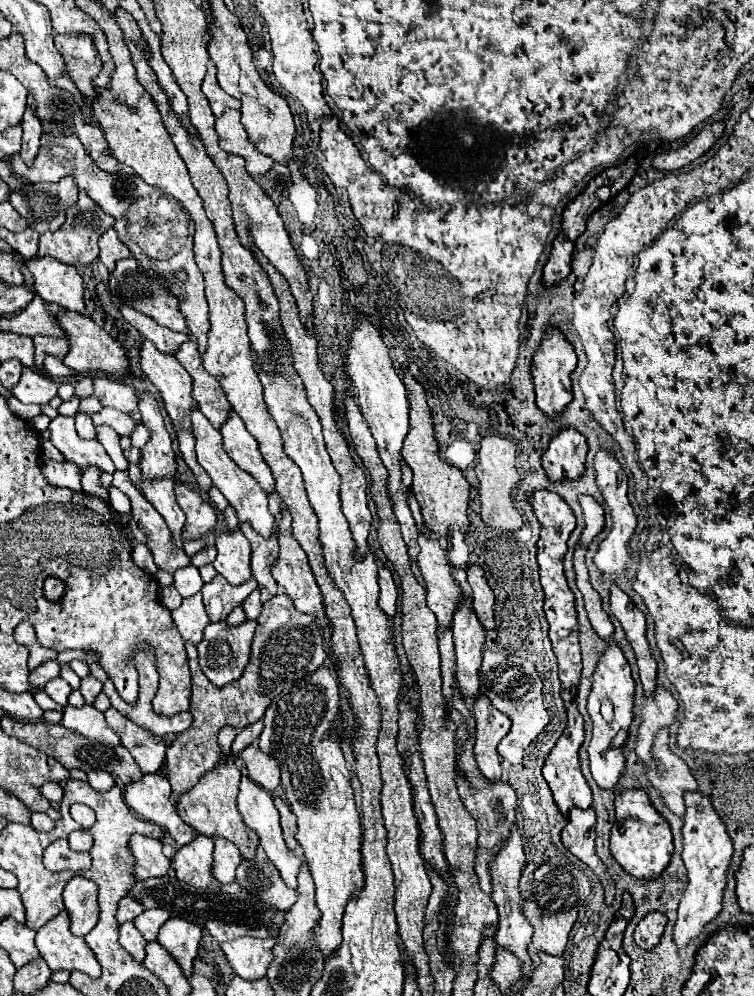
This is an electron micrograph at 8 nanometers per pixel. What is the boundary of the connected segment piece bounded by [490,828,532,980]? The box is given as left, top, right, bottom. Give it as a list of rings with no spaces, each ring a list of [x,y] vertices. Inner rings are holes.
[[[512,828],[512,836],[508,838],[506,846],[500,850],[500,854],[490,862],[490,874],[492,874],[492,900],[496,902],[498,906],[498,914],[500,914],[500,926],[498,926],[498,932],[496,932],[496,942],[504,948],[508,948],[510,952],[514,952],[514,956],[518,956],[522,960],[522,972],[524,972],[524,980],[530,978],[530,972],[532,972],[532,962],[528,958],[528,952],[526,952],[526,946],[530,944],[530,938],[532,938],[532,926],[528,924],[528,920],[524,918],[522,910],[520,910],[520,904],[522,904],[522,898],[520,898],[520,888],[518,888],[518,880],[520,880],[520,872],[524,868],[524,852],[522,852],[522,840],[520,840],[520,834],[516,828]]]

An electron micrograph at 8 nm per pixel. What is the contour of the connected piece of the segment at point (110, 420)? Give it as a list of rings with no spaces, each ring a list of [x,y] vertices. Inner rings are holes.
[[[102,408],[96,414],[90,414],[90,418],[94,420],[94,424],[106,424],[110,428],[114,428],[120,436],[130,436],[132,430],[138,426],[134,418],[128,418],[128,414],[120,412],[120,410],[108,410]]]

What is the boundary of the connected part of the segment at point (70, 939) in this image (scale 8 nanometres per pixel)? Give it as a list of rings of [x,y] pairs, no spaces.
[[[66,910],[48,920],[36,932],[36,948],[40,950],[40,956],[46,960],[52,972],[80,970],[90,978],[100,978],[102,974],[100,964],[84,938],[70,932],[70,920]]]

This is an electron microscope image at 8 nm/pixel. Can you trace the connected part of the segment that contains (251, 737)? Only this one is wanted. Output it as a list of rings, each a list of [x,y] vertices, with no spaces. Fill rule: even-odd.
[[[262,720],[246,726],[246,728],[236,736],[236,740],[232,742],[232,756],[238,756],[240,750],[244,750],[246,746],[250,746],[250,744],[260,736],[262,728],[264,728],[264,722],[262,722]]]

